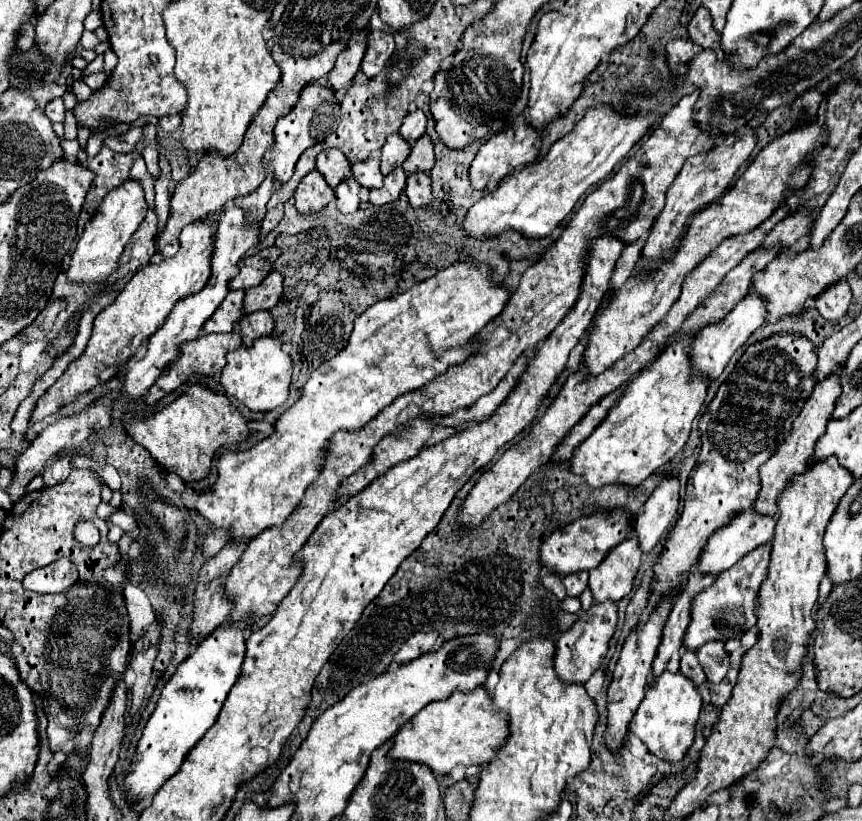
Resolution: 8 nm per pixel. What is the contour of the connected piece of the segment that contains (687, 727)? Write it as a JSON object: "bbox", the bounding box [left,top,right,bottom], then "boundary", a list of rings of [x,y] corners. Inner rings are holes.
{"bbox":[629,671,701,761],"boundary":[[[665,671],[647,687],[645,699],[641,701],[629,723],[629,731],[637,735],[653,755],[665,761],[679,761],[693,743],[699,713],[701,695],[697,693],[697,687],[689,679],[685,679],[685,675]]]}

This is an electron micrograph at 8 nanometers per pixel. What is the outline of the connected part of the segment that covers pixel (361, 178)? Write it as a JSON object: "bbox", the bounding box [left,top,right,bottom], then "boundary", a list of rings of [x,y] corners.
{"bbox":[351,159,383,189],"boundary":[[[367,159],[367,161],[355,163],[351,171],[353,171],[353,179],[367,189],[377,189],[383,185],[383,175],[379,171],[379,159]]]}

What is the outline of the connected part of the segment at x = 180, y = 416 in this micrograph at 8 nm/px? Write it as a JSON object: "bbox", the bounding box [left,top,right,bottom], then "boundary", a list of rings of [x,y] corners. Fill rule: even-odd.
{"bbox":[123,385,251,483],"boundary":[[[205,385],[189,387],[179,399],[145,421],[125,417],[123,423],[129,435],[143,445],[165,471],[177,473],[185,483],[207,479],[219,447],[243,443],[251,435],[247,419],[239,409],[235,409],[225,395],[217,395]]]}

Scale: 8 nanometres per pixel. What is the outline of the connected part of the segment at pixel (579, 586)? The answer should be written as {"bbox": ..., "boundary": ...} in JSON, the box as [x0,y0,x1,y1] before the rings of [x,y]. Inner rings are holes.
{"bbox":[561,571,587,597],"boundary":[[[587,571],[567,575],[561,581],[563,581],[565,589],[567,589],[567,597],[579,597],[583,593],[583,589],[587,587]]]}

